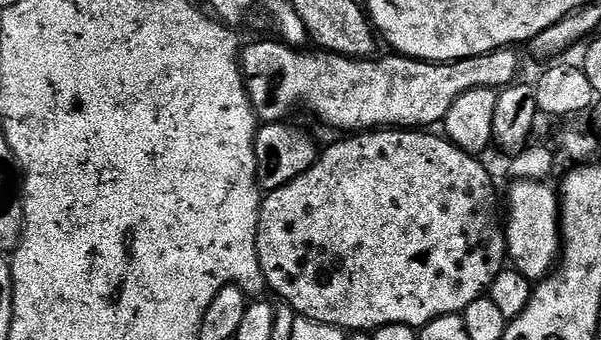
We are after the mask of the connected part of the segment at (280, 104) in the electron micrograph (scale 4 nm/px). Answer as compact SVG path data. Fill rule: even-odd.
M278 39L242 46L243 85L260 122L279 123L286 113L303 108L312 109L335 129L347 129L343 131L375 131L380 127L419 131L442 123L457 95L474 89L498 91L512 84L519 73L518 52L511 47L460 61L418 61L402 55L362 61L336 53L303 52L307 51Z

